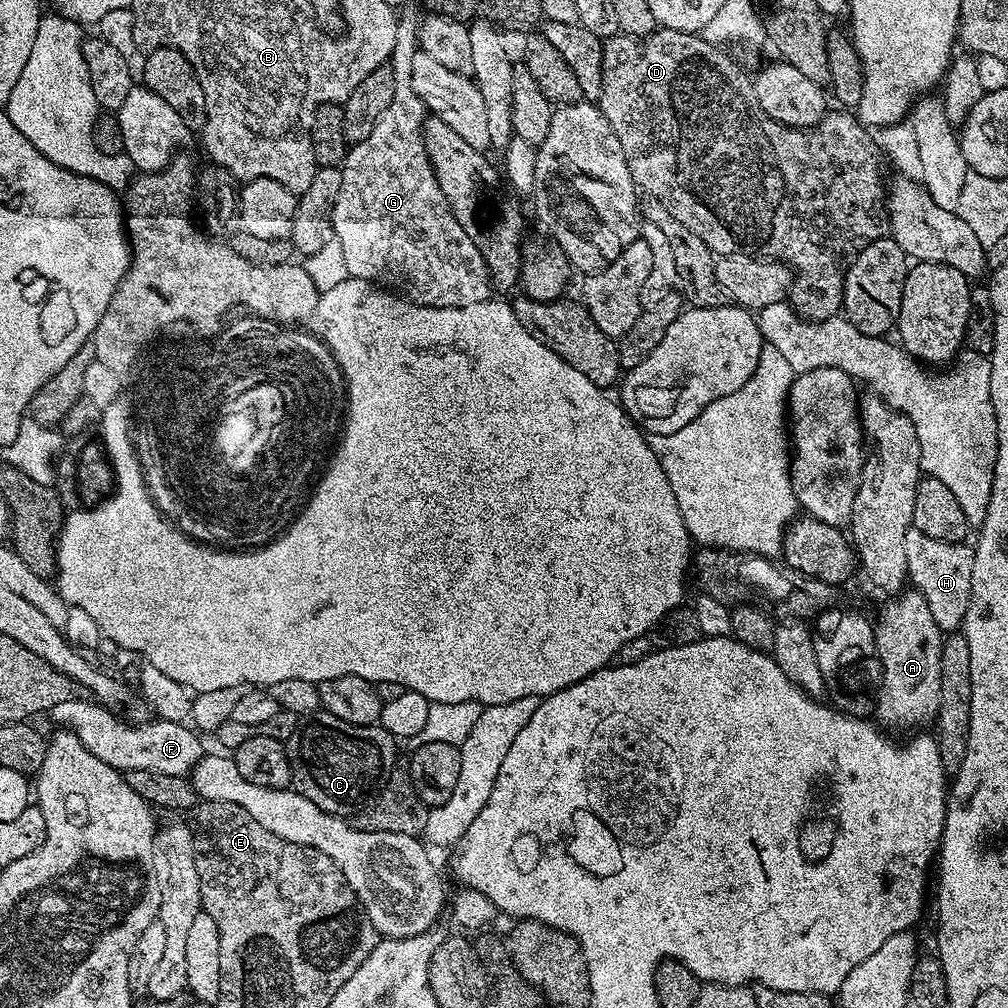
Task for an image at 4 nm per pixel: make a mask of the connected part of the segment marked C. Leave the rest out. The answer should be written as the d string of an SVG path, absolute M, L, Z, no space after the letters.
M323 710L301 719L286 747L292 788L314 802L314 806L341 818L355 817L361 808L375 800L398 764L398 741L379 723L358 726L342 722L342 718L334 718L334 714Z

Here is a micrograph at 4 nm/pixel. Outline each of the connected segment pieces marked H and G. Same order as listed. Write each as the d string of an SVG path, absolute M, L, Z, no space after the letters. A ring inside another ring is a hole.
M911 528L906 534L906 570L911 587L926 598L930 605L930 614L934 614L934 622L938 622L940 631L947 634L961 627L966 618L966 610L970 606L970 578L974 578L974 548L971 543L955 544L941 542L938 538L929 538L922 530Z
M412 8L399 13L398 38L394 40L394 50L392 51L392 59L390 61L392 73L394 74L394 98L390 98L390 106L386 106L386 110L382 110L374 130L370 130L370 135L364 138L362 142L351 145L348 155L344 157L343 165L340 168L342 190L338 190L338 198L332 207L332 234L342 244L343 257L346 258L346 270L349 276L359 280L371 280L373 284L383 286L414 301L415 304L438 306L439 308L442 306L474 306L474 302L482 302L489 299L493 295L494 289L488 274L488 267L478 250L478 246L474 246L474 242L470 242L470 234L466 234L466 230L462 230L462 226L458 226L458 218L454 218L454 214L450 210L446 194L442 194L442 190L438 186L438 178L434 174L434 166L426 154L426 146L424 145L426 109L422 98L418 98L418 94L414 94L414 82L410 78L410 66L414 62L414 54L418 50L420 21L421 17L419 15L416 16L416 12Z

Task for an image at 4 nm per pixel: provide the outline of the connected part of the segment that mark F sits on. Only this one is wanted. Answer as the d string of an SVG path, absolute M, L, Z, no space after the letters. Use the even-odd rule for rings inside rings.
M92 698L58 702L58 706L54 706L50 713L50 719L56 726L76 735L82 746L94 754L94 758L102 758L102 762L119 768L123 773L129 770L150 770L158 774L188 776L206 754L206 748L199 740L201 737L187 723L156 718L153 724L127 724L116 716L119 715L113 709L104 707Z

